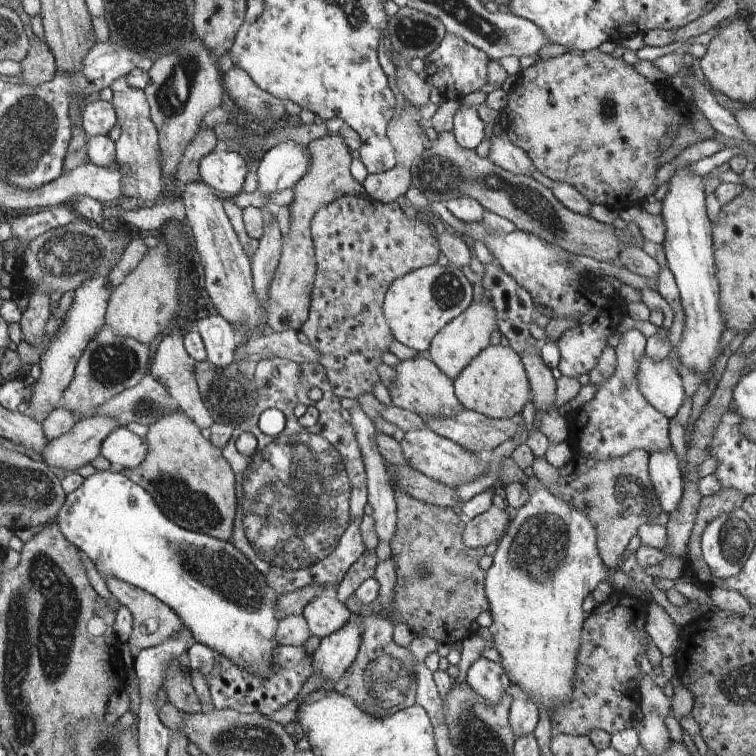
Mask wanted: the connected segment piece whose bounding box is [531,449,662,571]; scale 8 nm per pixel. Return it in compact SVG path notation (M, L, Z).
M639 449L609 461L598 461L591 455L574 455L572 463L558 470L553 470L546 458L535 458L531 467L554 495L593 520L602 561L610 571L617 571L632 537L639 533L642 524L654 520L662 511L649 478L650 455Z

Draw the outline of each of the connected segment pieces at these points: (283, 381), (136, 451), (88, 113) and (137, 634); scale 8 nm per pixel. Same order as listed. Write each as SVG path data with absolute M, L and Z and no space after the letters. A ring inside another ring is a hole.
M278 357L261 359L255 363L253 379L253 388L258 393L256 406L262 404L262 386L270 394L272 388L276 390L276 386L286 386L286 390L290 390L294 396L294 402L306 408L317 407L320 414L314 426L304 428L294 416L294 408L280 408L286 416L287 424L281 435L274 440L256 426L245 426L245 421L237 426L232 439L222 449L222 455L237 474L240 496L237 520L229 542L253 562L278 596L301 591L314 584L338 586L352 564L367 550L361 536L361 524L366 517L366 504L370 504L369 473L366 472L365 454L357 442L356 430L350 420L346 420L346 408L342 408L342 400L333 392L322 364L300 366ZM314 387L324 393L319 402L311 401L308 397L308 392Z
M118 426L101 445L101 456L112 466L134 469L148 456L148 442L126 427Z
M96 97L83 110L81 126L91 137L109 135L117 124L117 112L111 102L104 102Z
M108 577L105 580L105 585L117 602L120 605L126 606L132 614L134 629L130 634L127 646L129 647L129 654L133 658L136 658L141 651L145 651L149 647L164 643L172 635L177 635L184 627L181 617L169 605L164 604L163 601L158 600L152 594L145 592L144 589L140 589L115 577Z

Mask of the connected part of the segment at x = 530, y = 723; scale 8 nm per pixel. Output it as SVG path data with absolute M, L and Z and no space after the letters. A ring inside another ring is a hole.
M512 685L508 694L513 698L509 709L510 727L518 737L534 733L539 721L539 709L517 685Z

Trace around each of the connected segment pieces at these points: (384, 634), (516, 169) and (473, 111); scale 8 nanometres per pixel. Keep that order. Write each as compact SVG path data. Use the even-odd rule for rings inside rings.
M382 613L359 614L362 624L362 640L357 659L336 684L336 691L352 698L364 712L376 717L390 717L396 712L416 704L416 676L414 658L409 647L395 644L394 620Z
M507 136L490 138L489 160L498 167L516 175L532 176L533 160Z
M460 103L453 119L456 143L464 149L475 150L485 138L484 124L478 117L478 106L465 107Z

